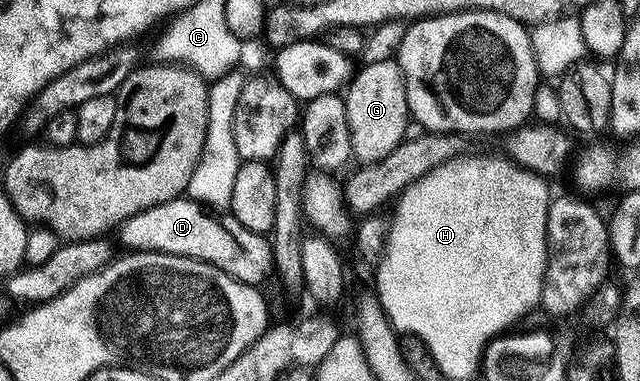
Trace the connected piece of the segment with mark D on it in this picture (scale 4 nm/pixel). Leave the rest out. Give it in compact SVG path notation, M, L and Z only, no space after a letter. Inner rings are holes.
M169 201L132 215L123 225L118 226L116 236L126 248L123 250L202 261L205 265L211 265L228 276L243 281L245 285L261 286L261 281L270 271L272 273L274 255L271 242L263 234L248 231L233 215L227 216L226 222L217 221L213 216L217 217L197 201Z

